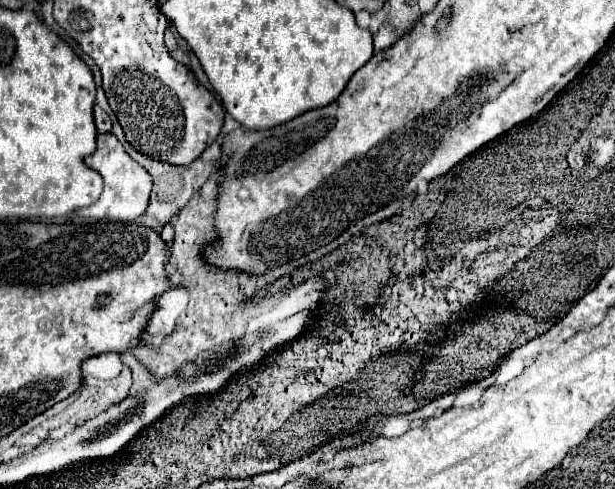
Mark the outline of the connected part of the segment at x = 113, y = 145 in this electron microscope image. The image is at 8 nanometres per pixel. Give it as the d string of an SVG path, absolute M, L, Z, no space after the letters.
M104 133L96 139L96 151L92 155L84 157L84 163L102 175L104 189L102 189L98 201L94 201L94 205L76 211L79 216L95 221L132 223L146 211L148 197L152 191L152 177L150 177L150 173L146 173L146 169L142 169L142 165L138 165L124 151L122 143L112 133Z

